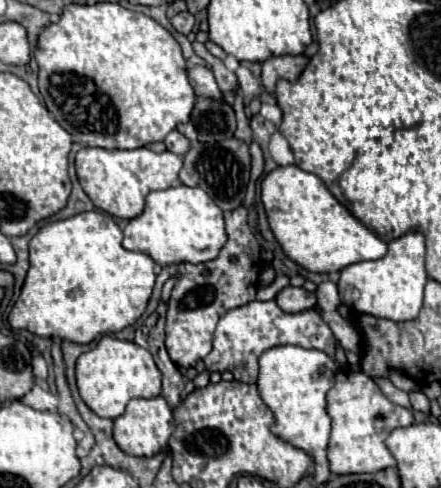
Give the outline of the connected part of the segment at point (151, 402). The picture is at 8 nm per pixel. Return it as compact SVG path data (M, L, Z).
M163 396L149 398L149 400L131 400L125 412L113 420L113 438L117 446L129 456L155 456L167 446L169 436L175 430L175 420L169 404Z

